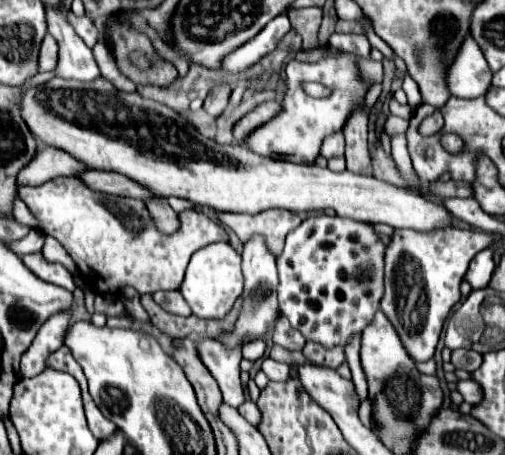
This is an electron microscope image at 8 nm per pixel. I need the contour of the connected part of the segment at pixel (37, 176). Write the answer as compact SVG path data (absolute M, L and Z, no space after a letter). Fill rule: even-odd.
M39 147L37 155L31 159L25 169L19 171L17 177L17 187L19 185L41 185L53 177L59 175L73 175L81 173L87 167L73 159L69 153L55 149L55 147Z

